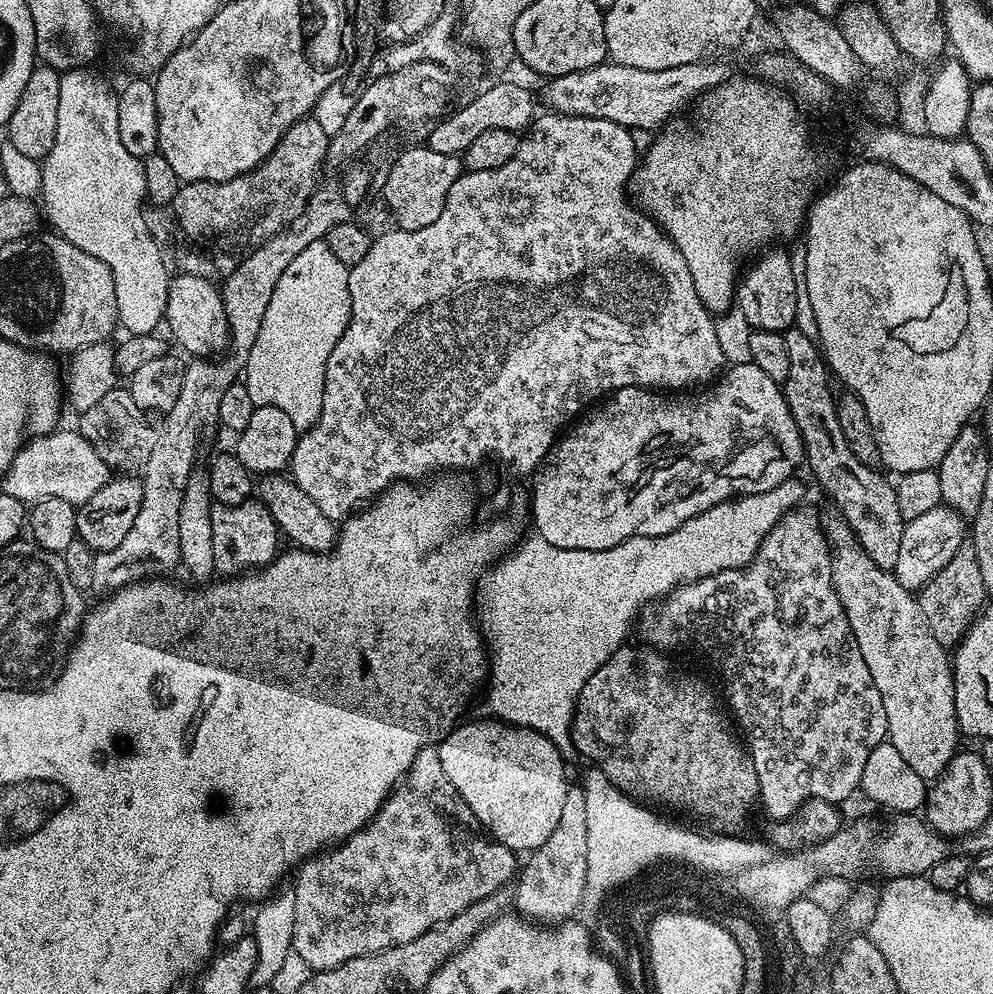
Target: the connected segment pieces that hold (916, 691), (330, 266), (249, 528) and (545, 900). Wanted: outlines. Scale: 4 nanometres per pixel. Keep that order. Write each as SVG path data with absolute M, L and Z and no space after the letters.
M832 514L829 520L823 521L822 527L828 538L828 547L832 550L832 581L836 593L846 610L858 650L862 650L862 658L866 658L870 678L874 678L874 686L878 686L878 694L882 694L882 706L886 706L887 739L923 780L935 782L948 769L948 764L958 751L956 743L962 740L960 725L956 723L949 653L940 645L938 638L934 638L920 609L919 599L909 589L903 588L889 569L874 566L843 516Z
M311 244L286 266L286 270L274 286L270 306L262 318L258 338L250 350L246 369L246 385L254 404L278 406L294 422L298 430L307 430L315 424L322 410L324 397L324 371L326 362L334 346L348 328L348 316L352 312L352 299L348 289L349 268L334 254L330 254L327 244Z
M249 498L243 504L222 505L212 509L212 546L214 548L214 569L221 577L235 578L249 570L259 570L271 564L278 555L276 543L282 540L274 518L255 499Z
M569 787L559 815L558 824L550 838L533 849L527 857L528 865L518 872L520 885L514 892L514 906L519 915L529 921L556 920L568 922L584 903L586 886L586 794L579 787Z

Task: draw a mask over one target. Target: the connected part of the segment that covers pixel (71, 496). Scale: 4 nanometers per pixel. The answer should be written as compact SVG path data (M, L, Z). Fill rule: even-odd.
M60 431L40 434L44 436L37 440L29 439L25 443L2 478L3 495L25 502L62 498L62 502L79 506L94 498L94 494L98 494L98 490L108 484L110 469L106 462L102 462L102 458L98 458L98 450L94 450L94 446L90 446L90 442L79 431Z

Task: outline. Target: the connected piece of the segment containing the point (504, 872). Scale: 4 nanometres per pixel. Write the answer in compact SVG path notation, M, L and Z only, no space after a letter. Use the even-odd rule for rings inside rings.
M429 746L421 750L410 770L404 776L404 779L392 789L388 799L384 801L383 806L376 812L376 816L360 831L348 837L342 844L337 844L327 853L317 854L299 865L295 873L296 885L294 885L294 938L292 947L305 959L312 970L321 968L334 968L350 958L359 956L372 956L375 952L381 952L383 948L393 948L399 944L405 944L411 940L417 940L426 930L447 924L450 918L462 914L466 906L486 898L490 894L501 891L505 887L504 883L508 879L515 877L518 872L518 863L516 864L517 853L507 848L504 844L493 839L486 831L485 826L481 824L470 806L463 800L462 794L455 789L455 786L442 770L442 763L439 761L439 750L436 746Z

